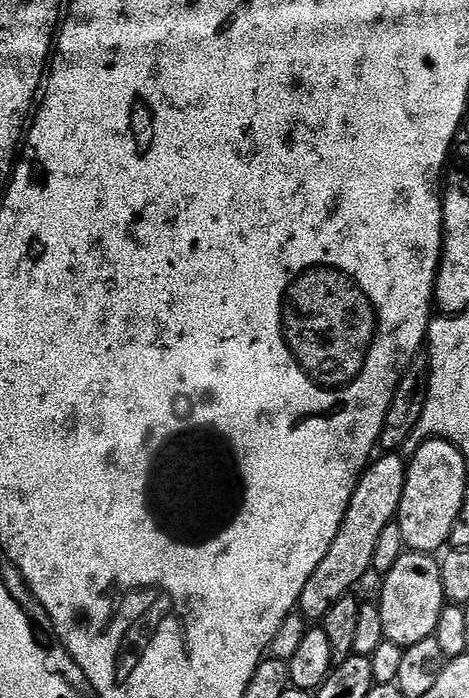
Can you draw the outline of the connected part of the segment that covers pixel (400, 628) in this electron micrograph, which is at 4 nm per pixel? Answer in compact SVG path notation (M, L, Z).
M405 551L383 577L384 589L378 599L381 625L384 628L383 639L388 644L397 644L400 650L413 647L423 639L435 637L439 618L446 607L444 583L436 559L432 554Z

